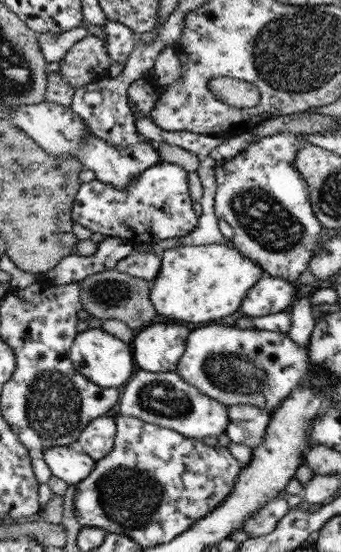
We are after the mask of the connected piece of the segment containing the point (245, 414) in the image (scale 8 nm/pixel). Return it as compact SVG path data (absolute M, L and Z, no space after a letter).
M227 405L230 424L226 434L231 442L254 447L266 438L266 430L271 418L264 409L254 405Z

